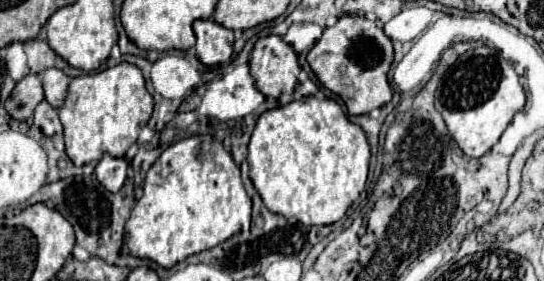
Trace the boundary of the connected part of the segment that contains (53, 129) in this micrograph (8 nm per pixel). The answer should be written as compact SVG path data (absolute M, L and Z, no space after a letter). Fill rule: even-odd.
M41 101L41 103L35 107L33 117L33 123L37 125L47 137L53 137L53 135L61 135L61 133L63 133L61 121L59 121L59 111L57 111L55 107L51 107L47 101Z

